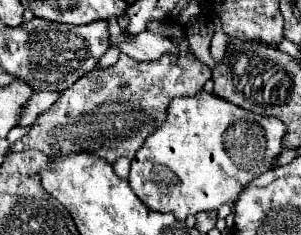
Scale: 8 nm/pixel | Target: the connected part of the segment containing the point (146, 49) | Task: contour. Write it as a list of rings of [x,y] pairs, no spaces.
[[[108,20],[108,28],[110,28],[112,44],[118,42],[120,52],[132,56],[138,62],[160,60],[164,54],[170,56],[172,64],[178,62],[178,46],[172,40],[168,40],[166,36],[154,36],[152,32],[142,32],[134,38],[126,38],[120,32],[118,20]]]

